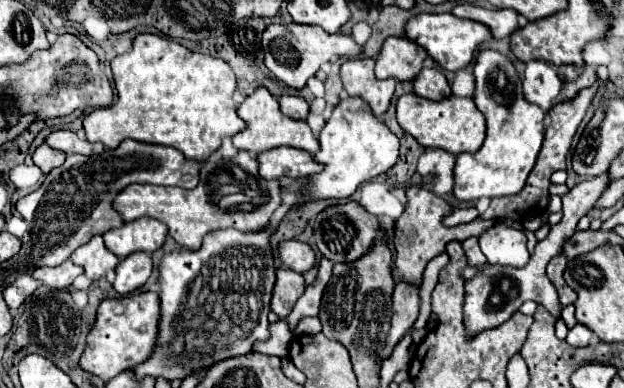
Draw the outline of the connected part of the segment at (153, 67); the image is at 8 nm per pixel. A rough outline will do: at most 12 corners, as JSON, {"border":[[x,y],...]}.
{"border":[[137,34],[89,142],[205,162],[247,128],[221,58]]}

